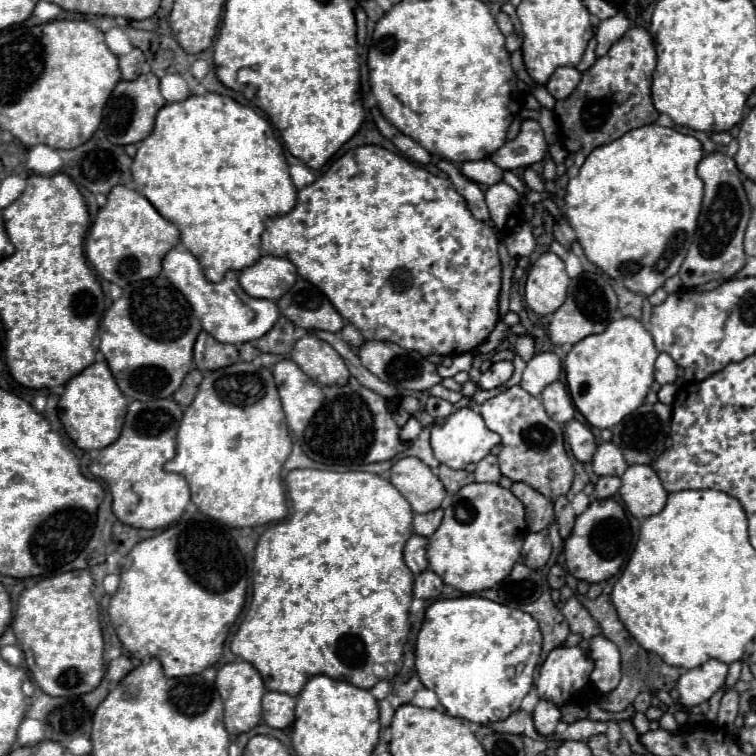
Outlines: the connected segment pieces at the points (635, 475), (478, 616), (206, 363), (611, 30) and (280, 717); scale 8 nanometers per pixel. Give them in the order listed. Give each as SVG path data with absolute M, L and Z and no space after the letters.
M629 466L621 482L621 498L635 518L647 518L665 508L667 492L651 466Z
M461 596L461 598L453 598L453 600L433 602L425 612L425 620L423 620L423 626L421 626L419 634L417 634L417 646L415 646L415 668L417 668L417 674L419 674L421 682L423 682L423 686L437 694L437 698L439 698L439 702L445 708L447 714L457 716L457 718L465 718L465 720L475 722L475 724L493 724L497 720L505 720L509 714L519 710L521 700L533 688L533 674L535 674L535 670L539 666L539 660L541 660L541 630L537 630L537 622L527 612L509 608L505 604L491 602L491 600L481 598L481 596Z
M201 332L195 342L193 360L199 370L219 370L221 366L229 366L229 364L237 362L239 352L237 352L235 344L217 342L211 334Z
M619 12L617 16L613 18L607 18L603 20L599 26L597 26L597 48L595 48L595 54L601 58L607 54L607 50L611 48L611 44L615 44L625 32L627 28L631 26L631 22L627 20L627 16L623 12Z
M265 692L263 720L271 728L287 728L295 720L295 698L281 692Z

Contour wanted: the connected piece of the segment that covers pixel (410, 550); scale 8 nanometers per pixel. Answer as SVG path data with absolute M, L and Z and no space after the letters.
M413 534L405 544L405 564L413 574L419 574L427 568L427 558L425 558L427 544L429 540L419 534Z

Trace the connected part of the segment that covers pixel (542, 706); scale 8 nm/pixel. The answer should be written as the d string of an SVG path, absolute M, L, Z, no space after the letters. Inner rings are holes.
M539 700L539 704L533 710L533 722L535 722L537 732L543 734L543 736L553 734L559 720L561 720L559 706L549 702L549 700Z

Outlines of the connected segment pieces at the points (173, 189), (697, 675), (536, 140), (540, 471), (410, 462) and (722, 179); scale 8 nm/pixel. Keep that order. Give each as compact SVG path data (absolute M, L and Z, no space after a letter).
M215 92L165 104L157 112L153 132L137 144L131 174L135 190L143 194L163 218L179 228L183 246L199 260L209 282L219 282L227 270L241 272L253 266L253 262L261 258L261 232L265 230L265 220L287 214L297 198L283 148L269 122L253 108Z
M707 660L703 666L687 670L675 686L679 692L679 702L687 708L707 702L723 686L727 670L729 666L719 660Z
M525 120L521 124L521 132L513 140L507 140L505 146L501 146L501 150L497 150L491 158L499 168L515 170L541 162L545 154L547 154L547 140L539 122Z
M513 386L479 406L485 426L501 436L499 468L511 482L525 482L547 498L569 492L573 482L573 464L563 446L561 424L549 418L539 398L527 394L521 386Z
M401 458L389 470L391 484L405 496L413 512L425 514L441 506L445 488L432 469L419 458Z
M723 152L705 154L697 166L697 176L705 184L705 194L693 244L679 270L685 288L695 288L711 280L731 278L747 262L747 254L743 250L743 236L751 216L751 206L745 196L741 172L737 170L735 160Z

